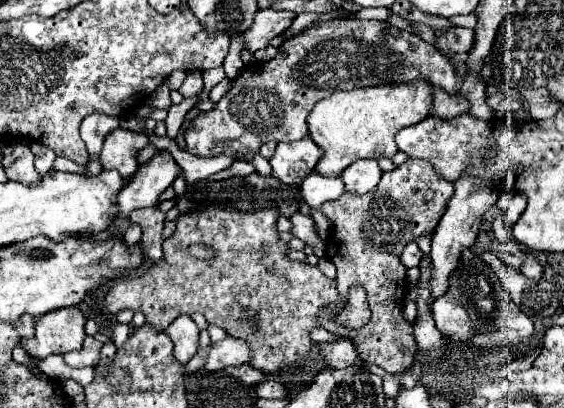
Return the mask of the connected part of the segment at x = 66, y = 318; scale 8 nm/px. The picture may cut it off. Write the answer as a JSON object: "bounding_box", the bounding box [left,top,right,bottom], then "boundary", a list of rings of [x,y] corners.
{"bounding_box":[25,308,85,358],"boundary":[[[59,308],[35,320],[35,336],[25,340],[25,350],[33,358],[45,358],[55,352],[79,350],[85,340],[85,316],[79,308]]]}

